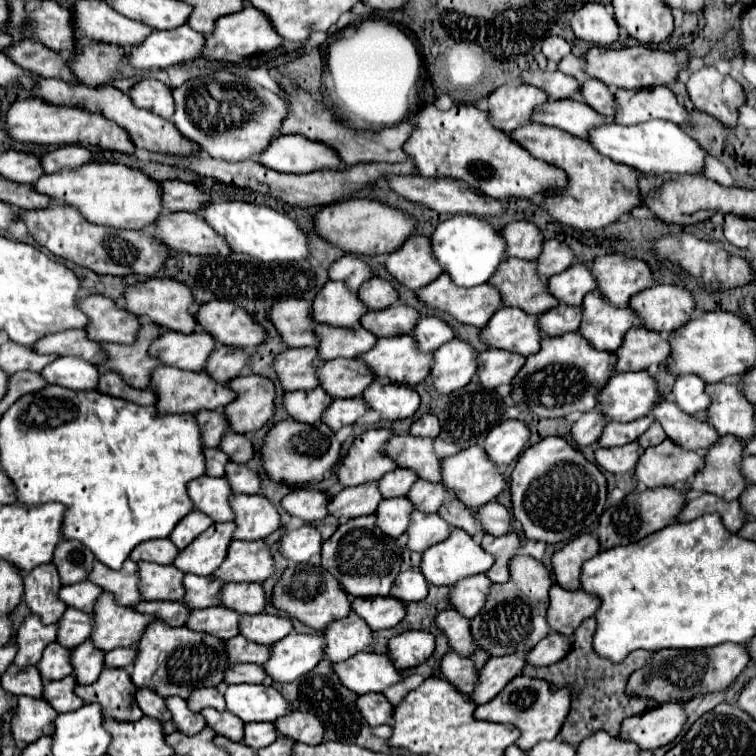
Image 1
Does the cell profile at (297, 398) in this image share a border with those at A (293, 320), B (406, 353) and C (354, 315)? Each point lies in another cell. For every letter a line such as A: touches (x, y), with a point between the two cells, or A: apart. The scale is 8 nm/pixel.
A: apart
B: apart
C: apart

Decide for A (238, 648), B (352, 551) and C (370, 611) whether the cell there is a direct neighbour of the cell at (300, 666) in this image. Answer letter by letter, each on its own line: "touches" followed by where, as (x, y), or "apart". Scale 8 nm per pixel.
A: touches (269, 657)
B: apart
C: apart

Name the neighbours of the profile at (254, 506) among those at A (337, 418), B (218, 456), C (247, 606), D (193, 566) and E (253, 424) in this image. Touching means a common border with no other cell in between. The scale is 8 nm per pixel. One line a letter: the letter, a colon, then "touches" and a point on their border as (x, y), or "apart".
A: apart
B: apart
C: apart
D: touches (235, 529)
E: apart

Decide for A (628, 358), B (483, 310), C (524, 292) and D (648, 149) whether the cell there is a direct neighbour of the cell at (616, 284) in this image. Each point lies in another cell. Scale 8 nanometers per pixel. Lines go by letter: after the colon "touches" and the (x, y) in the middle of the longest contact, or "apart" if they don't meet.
A: apart
B: apart
C: apart
D: apart

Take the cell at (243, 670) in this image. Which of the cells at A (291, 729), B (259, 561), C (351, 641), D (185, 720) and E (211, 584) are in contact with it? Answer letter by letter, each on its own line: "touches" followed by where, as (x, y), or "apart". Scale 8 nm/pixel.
A: apart
B: apart
C: apart
D: apart
E: apart

